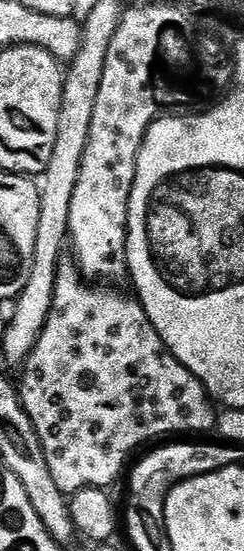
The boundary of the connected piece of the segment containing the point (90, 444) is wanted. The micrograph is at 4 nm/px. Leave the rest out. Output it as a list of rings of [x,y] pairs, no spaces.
[[[63,260],[59,263],[51,311],[45,320],[45,328],[35,347],[29,352],[27,361],[21,367],[21,373],[23,375],[17,378],[19,399],[25,412],[29,412],[29,420],[33,420],[33,428],[37,428],[37,440],[41,440],[41,448],[45,448],[45,461],[49,464],[49,473],[53,475],[53,481],[57,483],[57,488],[61,488],[61,492],[68,496],[81,492],[85,488],[97,488],[98,490],[111,488],[119,477],[124,477],[125,471],[132,461],[131,453],[138,446],[145,445],[146,442],[154,443],[159,440],[154,440],[154,438],[159,438],[162,434],[191,436],[187,434],[203,434],[206,430],[214,431],[217,426],[216,403],[207,393],[201,379],[193,372],[186,370],[171,353],[169,347],[164,344],[163,337],[157,332],[157,328],[149,320],[147,313],[143,311],[143,305],[134,297],[126,298],[125,295],[118,294],[110,285],[92,284],[80,274],[79,267],[71,260]]]

